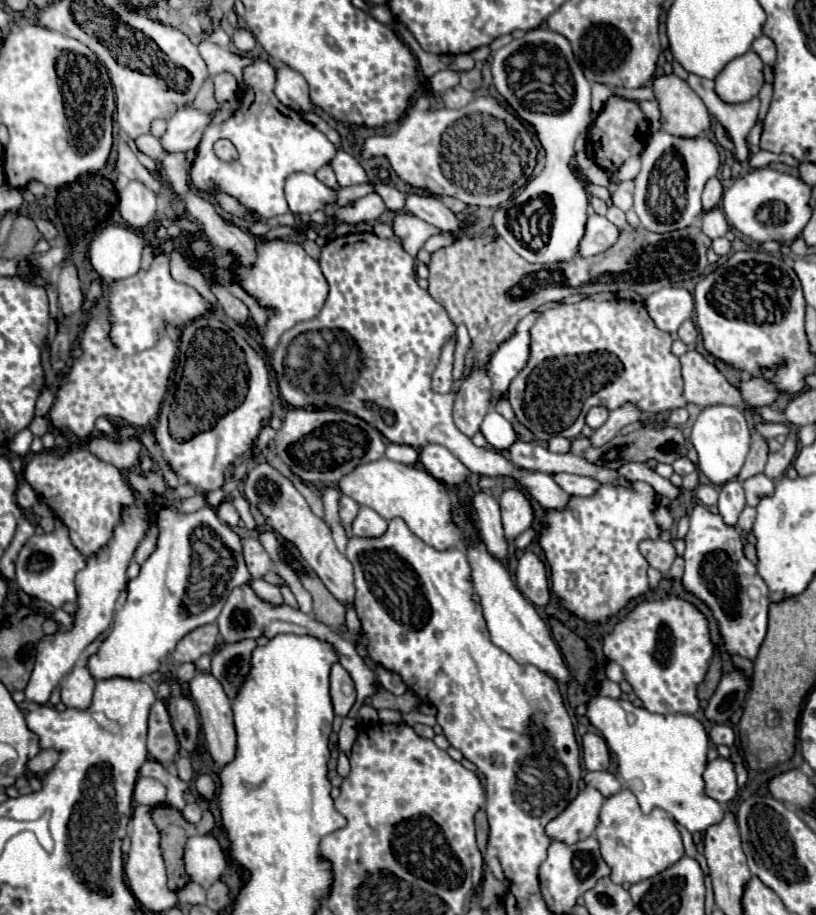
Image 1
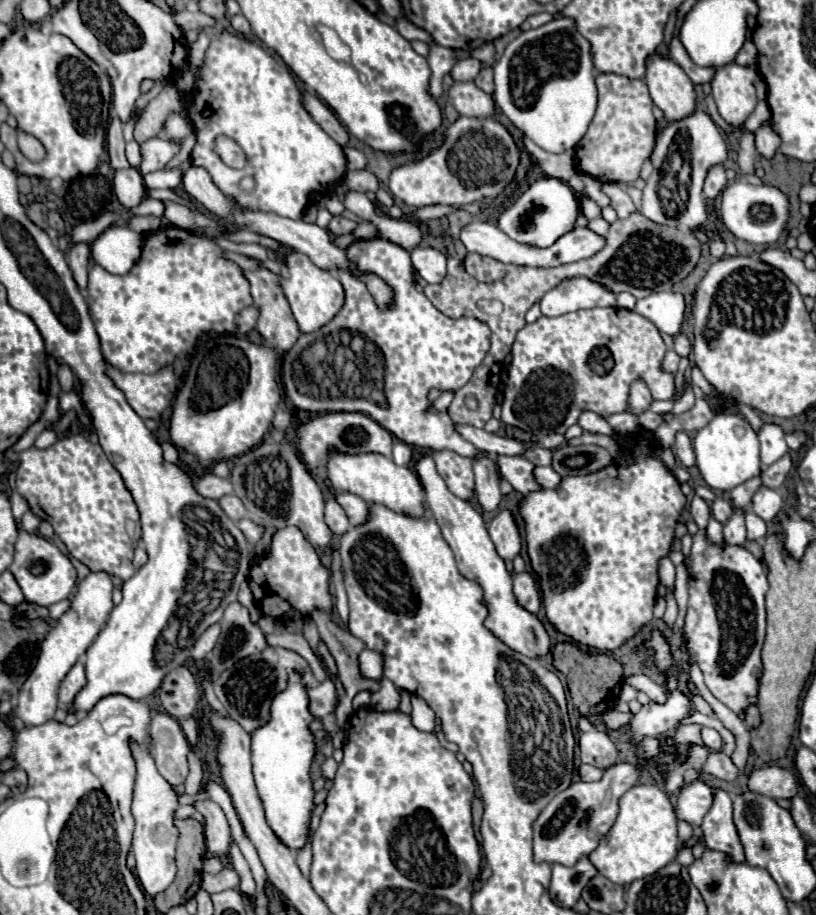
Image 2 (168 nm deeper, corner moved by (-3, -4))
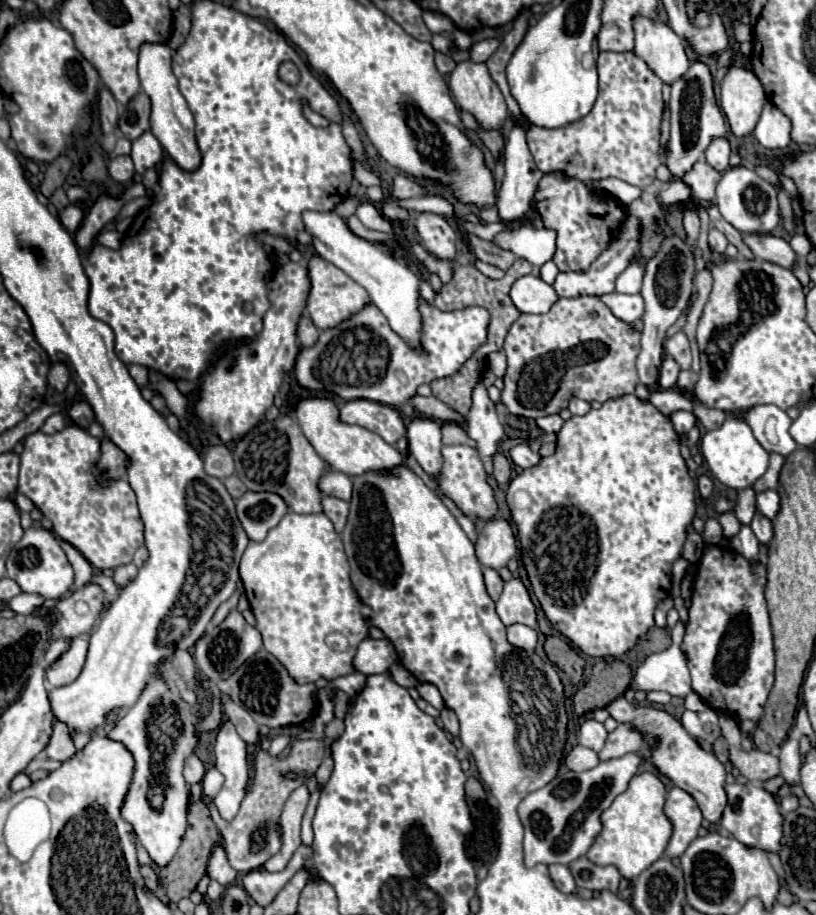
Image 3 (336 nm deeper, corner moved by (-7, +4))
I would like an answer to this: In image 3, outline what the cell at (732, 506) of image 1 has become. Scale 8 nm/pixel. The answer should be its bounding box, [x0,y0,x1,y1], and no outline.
[730,526,760,562]

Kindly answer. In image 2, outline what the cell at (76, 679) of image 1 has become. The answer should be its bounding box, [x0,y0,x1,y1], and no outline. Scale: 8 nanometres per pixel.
[58,658,86,706]

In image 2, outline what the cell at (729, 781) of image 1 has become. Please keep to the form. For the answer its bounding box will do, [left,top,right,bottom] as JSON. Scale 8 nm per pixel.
[676,782,714,826]

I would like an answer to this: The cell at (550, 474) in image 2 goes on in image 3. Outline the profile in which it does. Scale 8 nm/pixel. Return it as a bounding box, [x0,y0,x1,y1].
[510,444,540,470]

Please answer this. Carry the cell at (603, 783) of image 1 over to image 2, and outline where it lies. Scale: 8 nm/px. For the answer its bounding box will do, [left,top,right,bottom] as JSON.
[578,764,602,782]

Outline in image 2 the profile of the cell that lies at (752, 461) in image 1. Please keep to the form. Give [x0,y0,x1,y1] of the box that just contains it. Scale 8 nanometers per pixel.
[728,478,762,510]

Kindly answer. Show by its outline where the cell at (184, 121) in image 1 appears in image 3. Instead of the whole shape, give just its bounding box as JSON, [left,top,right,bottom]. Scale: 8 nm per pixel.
[132,132,164,174]

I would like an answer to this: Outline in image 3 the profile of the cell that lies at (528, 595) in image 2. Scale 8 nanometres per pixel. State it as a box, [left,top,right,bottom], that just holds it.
[496,578,536,628]

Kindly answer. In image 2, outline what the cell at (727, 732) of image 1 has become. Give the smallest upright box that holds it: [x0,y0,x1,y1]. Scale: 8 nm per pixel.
[700,728,722,750]

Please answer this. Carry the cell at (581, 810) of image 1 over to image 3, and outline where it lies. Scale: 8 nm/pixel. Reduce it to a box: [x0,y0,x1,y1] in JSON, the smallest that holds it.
[518,752,642,868]

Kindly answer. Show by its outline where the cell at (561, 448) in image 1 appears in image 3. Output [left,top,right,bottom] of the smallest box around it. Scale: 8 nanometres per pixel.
[538,414,564,434]

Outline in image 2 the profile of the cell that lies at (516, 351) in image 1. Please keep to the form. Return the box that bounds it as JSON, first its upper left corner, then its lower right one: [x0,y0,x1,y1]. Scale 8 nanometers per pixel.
[540,276,616,316]

